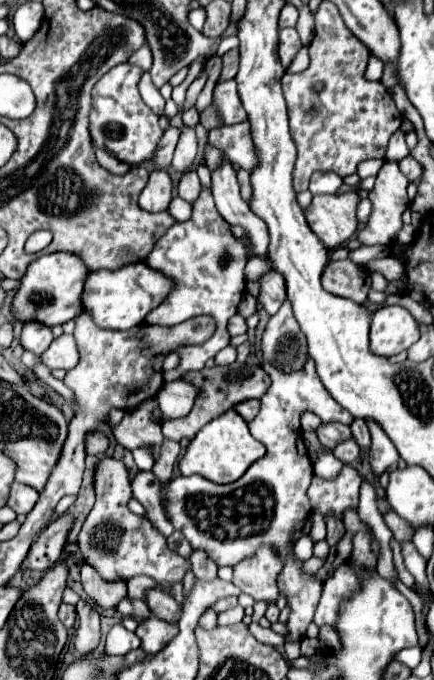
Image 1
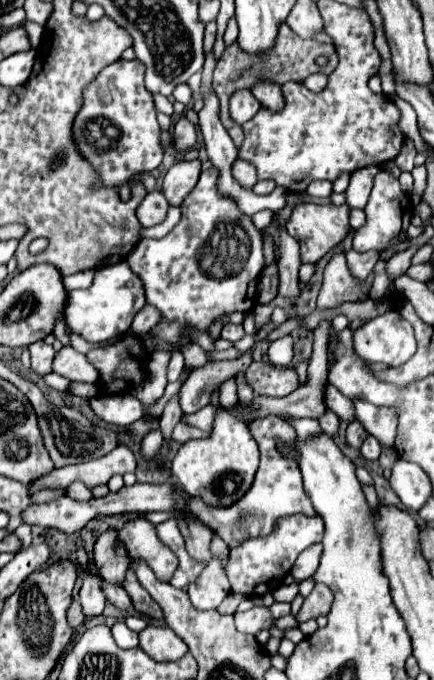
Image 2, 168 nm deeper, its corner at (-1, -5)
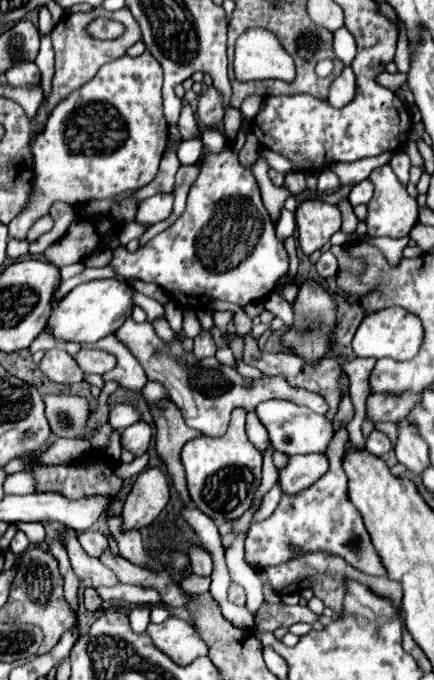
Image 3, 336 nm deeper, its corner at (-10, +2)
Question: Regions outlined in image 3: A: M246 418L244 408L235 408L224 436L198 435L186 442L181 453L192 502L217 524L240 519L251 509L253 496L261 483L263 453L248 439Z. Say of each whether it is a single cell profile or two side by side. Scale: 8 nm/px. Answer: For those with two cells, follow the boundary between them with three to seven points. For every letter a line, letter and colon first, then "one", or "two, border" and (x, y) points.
A: one

